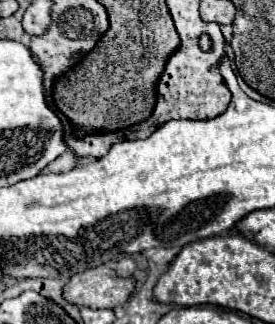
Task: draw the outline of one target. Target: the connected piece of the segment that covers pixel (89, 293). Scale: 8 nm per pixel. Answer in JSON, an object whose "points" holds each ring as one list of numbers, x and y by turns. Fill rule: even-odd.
{"points":[[96,266,70,278,64,286,64,298,78,306,116,308,130,300,136,280,120,278,108,266]]}

